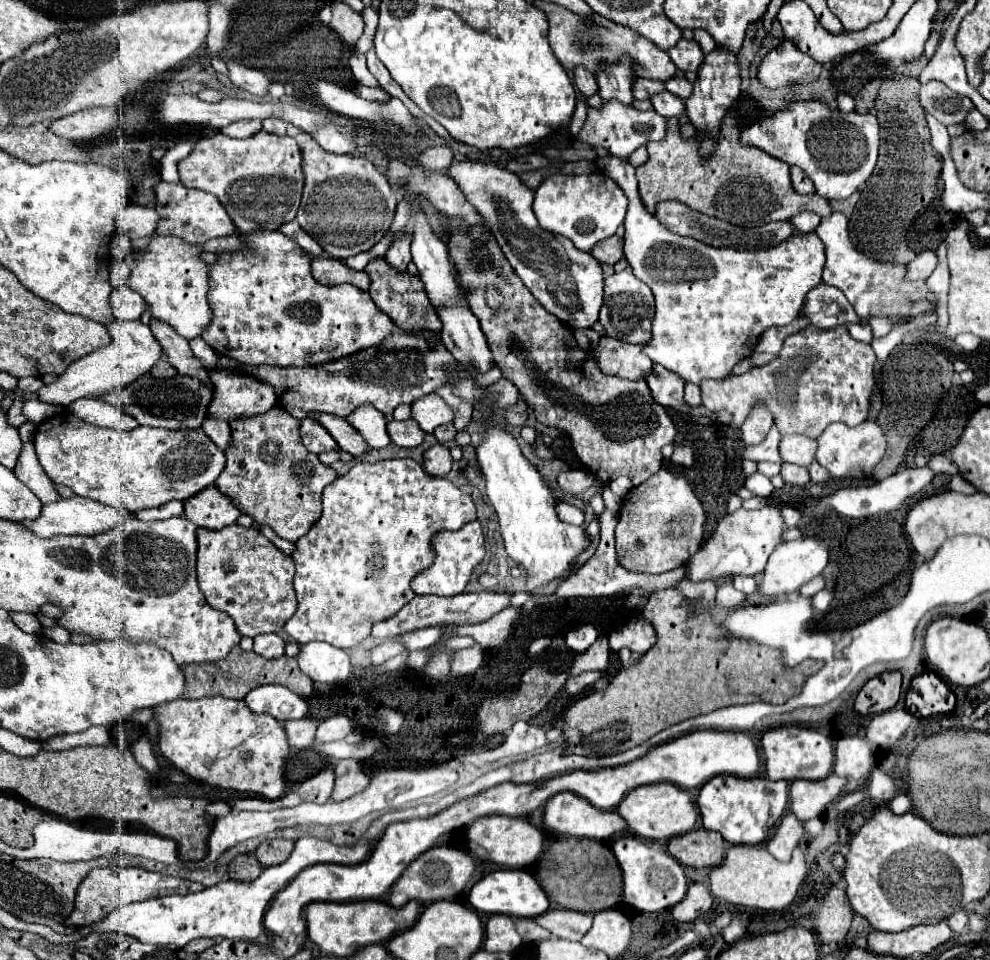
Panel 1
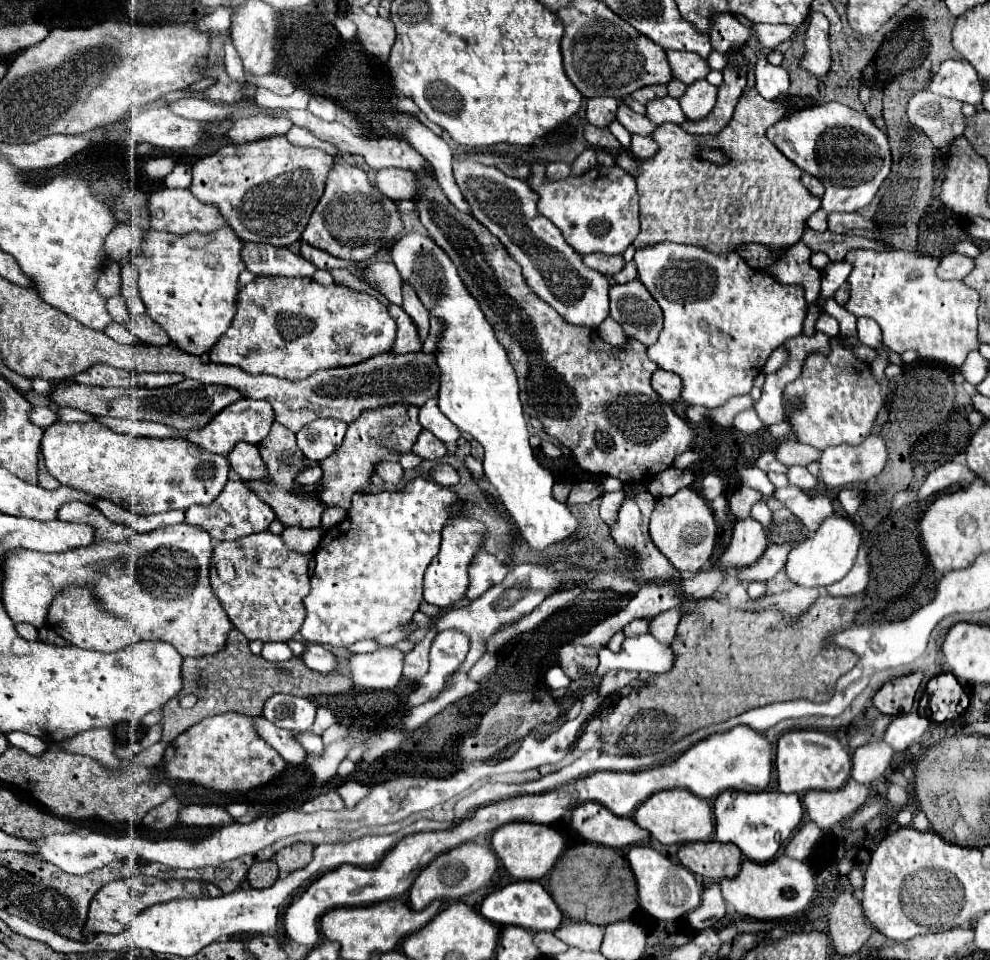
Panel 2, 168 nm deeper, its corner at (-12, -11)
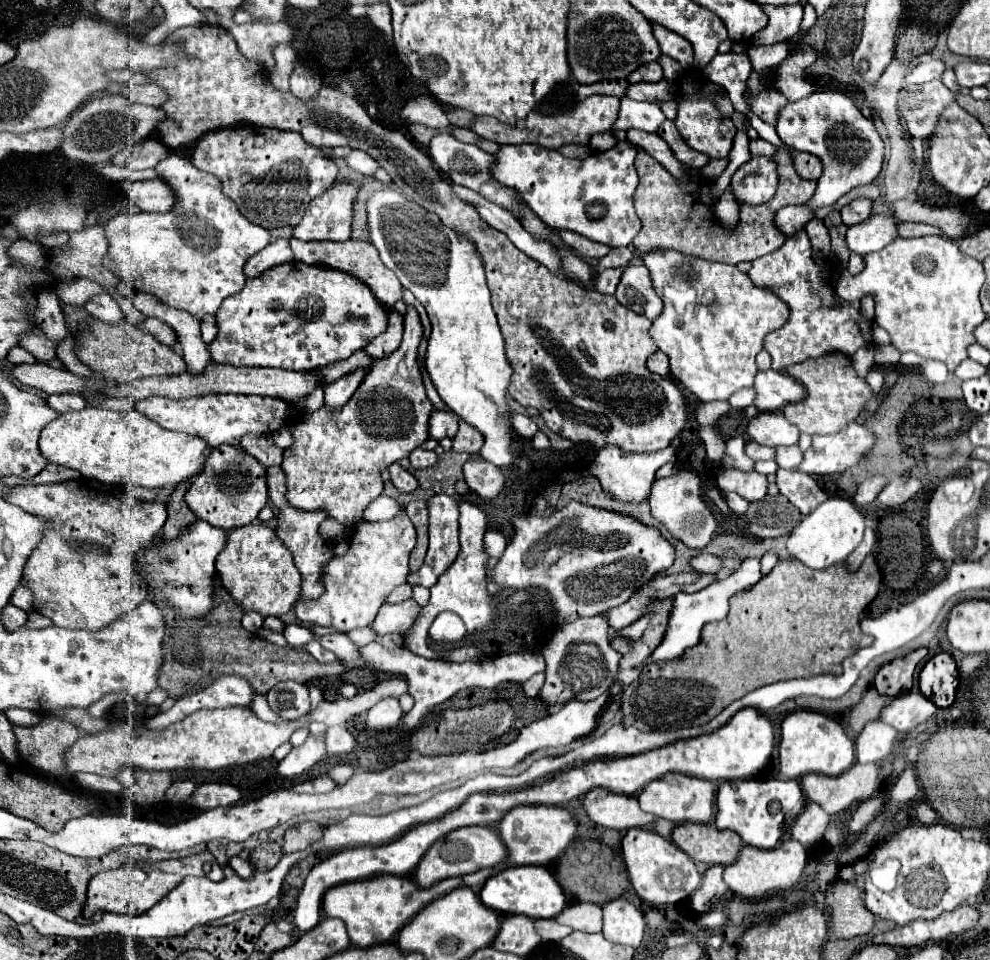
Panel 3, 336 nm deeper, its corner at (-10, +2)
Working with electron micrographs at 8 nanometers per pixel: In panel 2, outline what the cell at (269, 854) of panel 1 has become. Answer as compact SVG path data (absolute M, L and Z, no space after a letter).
M297 843L297 845L281 849L275 855L275 863L277 863L279 871L289 873L289 871L303 869L313 859L313 847L315 845L311 845L311 843Z

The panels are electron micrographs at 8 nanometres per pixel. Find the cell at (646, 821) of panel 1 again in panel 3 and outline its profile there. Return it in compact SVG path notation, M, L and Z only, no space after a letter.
M665 774L659 780L653 780L645 786L645 790L639 794L641 810L651 812L659 818L671 820L675 824L683 822L709 822L715 808L715 796L717 796L717 782L695 778L687 774Z

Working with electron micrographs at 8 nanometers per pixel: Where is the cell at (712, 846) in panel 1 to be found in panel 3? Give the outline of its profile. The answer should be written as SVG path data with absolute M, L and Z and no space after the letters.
M679 824L673 830L673 842L695 862L709 866L727 866L735 862L743 846L741 838L731 830L719 830L713 824Z

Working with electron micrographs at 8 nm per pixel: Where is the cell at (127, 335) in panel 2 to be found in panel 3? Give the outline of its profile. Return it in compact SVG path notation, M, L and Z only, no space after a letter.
M101 292L93 298L89 298L83 306L91 316L103 320L103 322L121 322L125 316L119 308L119 304L109 296L109 292Z

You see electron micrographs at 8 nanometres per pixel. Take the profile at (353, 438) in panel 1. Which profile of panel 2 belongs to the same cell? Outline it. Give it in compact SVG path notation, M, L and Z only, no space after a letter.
M381 461L381 463L377 463L375 473L377 473L383 481L387 481L387 483L399 483L399 479L403 477L403 469L401 469L401 465L395 463L395 461Z

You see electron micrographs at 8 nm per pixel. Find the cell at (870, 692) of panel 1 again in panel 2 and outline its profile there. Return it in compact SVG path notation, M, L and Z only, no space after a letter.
M911 673L911 675L903 675L897 679L887 681L873 697L873 705L885 713L885 715L901 715L901 713L909 713L915 693L921 685L923 673Z

